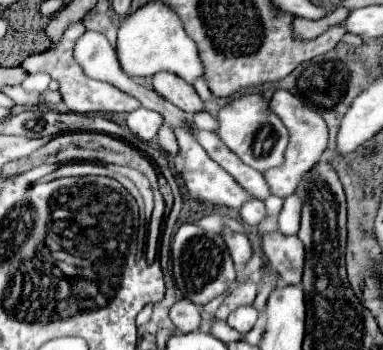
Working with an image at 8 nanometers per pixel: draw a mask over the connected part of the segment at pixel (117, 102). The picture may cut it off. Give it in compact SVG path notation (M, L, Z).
M74 22L70 24L64 34L62 34L62 40L58 42L58 46L54 50L46 50L42 54L32 54L28 56L22 64L24 64L24 70L28 74L36 74L36 72L46 72L52 80L58 80L60 82L60 94L62 94L62 100L64 104L68 106L70 112L80 112L80 114L88 114L88 112L132 112L140 106L140 102L124 92L120 92L118 88L114 88L112 84L106 84L106 82L98 82L98 80L92 80L88 76L84 76L84 72L80 70L80 66L76 64L74 56L72 56L72 48L76 44L76 40L80 38L80 34L84 34L84 24L82 22Z

